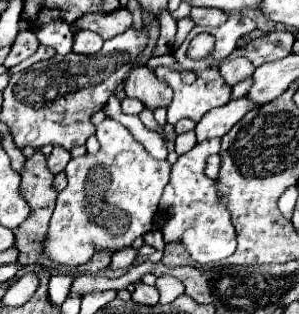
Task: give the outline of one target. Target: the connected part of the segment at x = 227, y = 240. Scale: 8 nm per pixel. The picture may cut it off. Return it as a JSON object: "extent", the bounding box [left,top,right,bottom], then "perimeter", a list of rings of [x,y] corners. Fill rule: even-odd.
{"extent":[159,138,237,264],"perimeter":[[[211,138],[205,142],[195,144],[195,148],[173,164],[171,170],[171,182],[165,186],[159,208],[167,212],[167,220],[163,222],[163,234],[165,244],[181,242],[185,250],[191,254],[191,258],[199,264],[211,264],[229,258],[235,252],[237,236],[233,230],[231,214],[219,194],[219,188],[213,186],[213,180],[205,174],[207,158],[213,154],[219,154],[221,140]]]}

